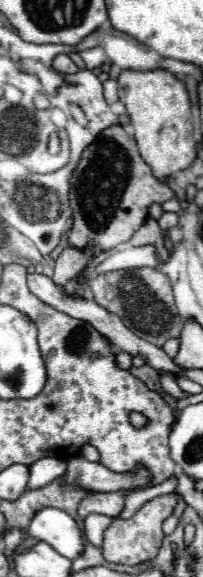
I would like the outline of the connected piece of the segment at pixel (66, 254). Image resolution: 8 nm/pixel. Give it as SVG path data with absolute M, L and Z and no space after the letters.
M67 246L61 252L61 256L57 258L53 282L67 284L71 278L75 278L87 266L89 258L91 258L91 248L73 248L73 246Z

